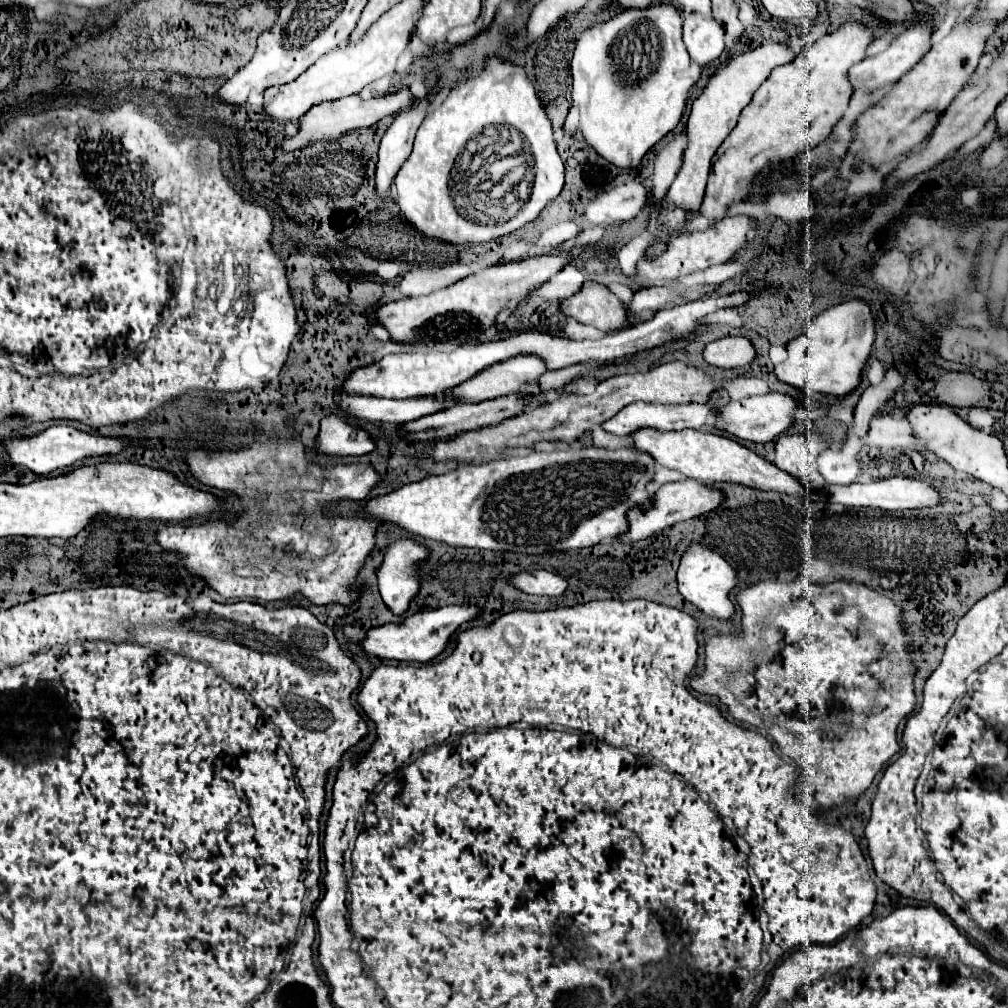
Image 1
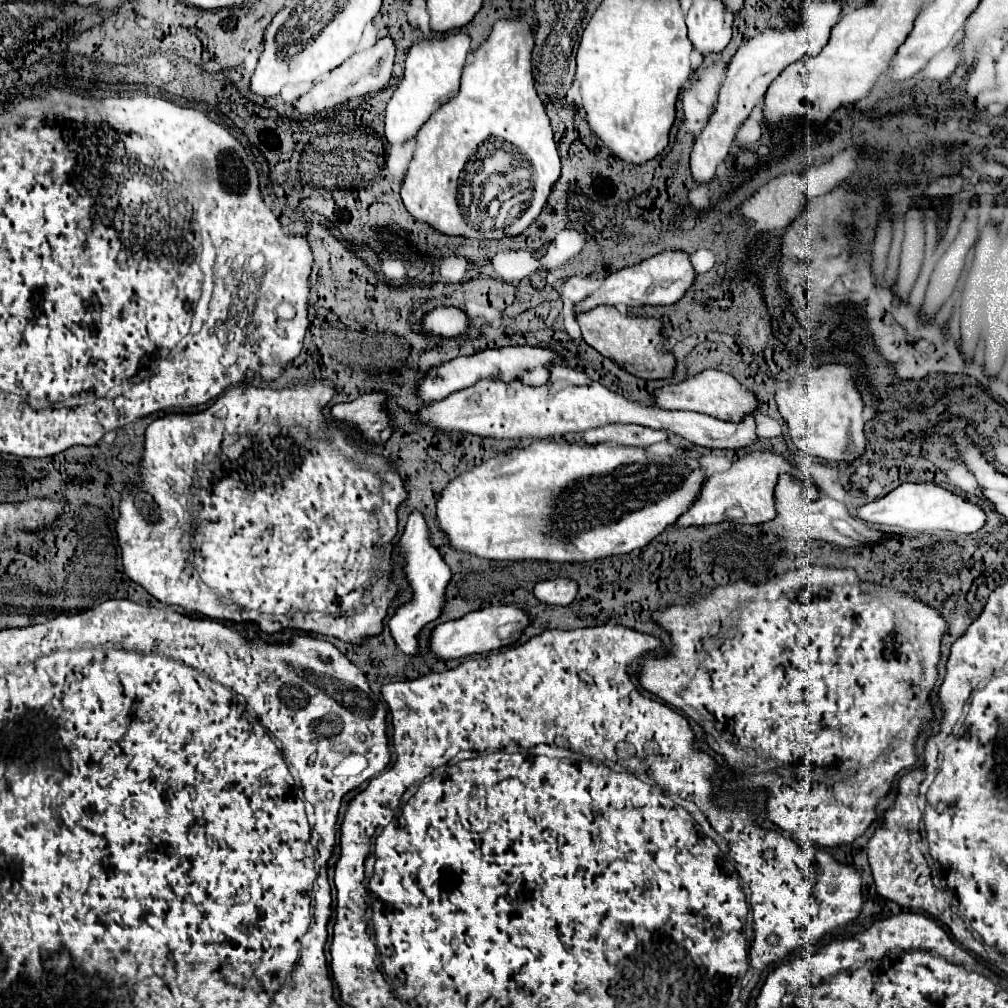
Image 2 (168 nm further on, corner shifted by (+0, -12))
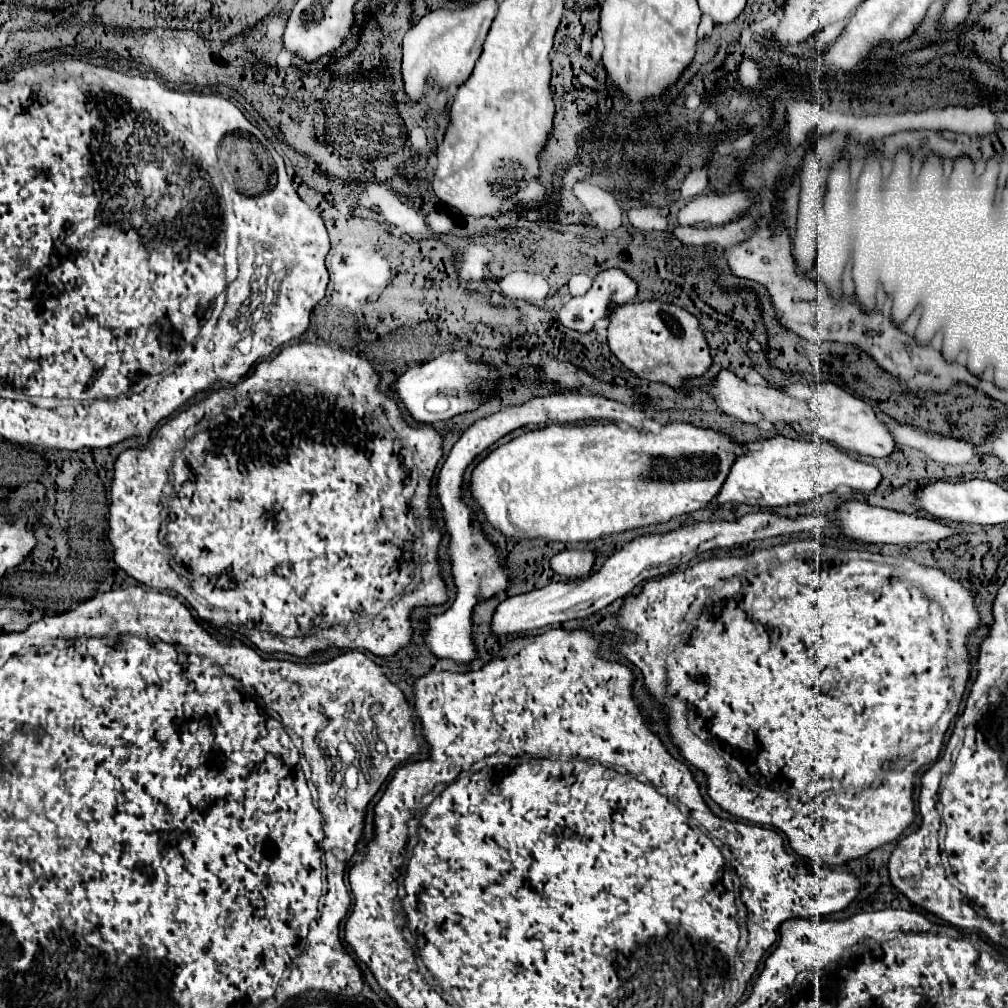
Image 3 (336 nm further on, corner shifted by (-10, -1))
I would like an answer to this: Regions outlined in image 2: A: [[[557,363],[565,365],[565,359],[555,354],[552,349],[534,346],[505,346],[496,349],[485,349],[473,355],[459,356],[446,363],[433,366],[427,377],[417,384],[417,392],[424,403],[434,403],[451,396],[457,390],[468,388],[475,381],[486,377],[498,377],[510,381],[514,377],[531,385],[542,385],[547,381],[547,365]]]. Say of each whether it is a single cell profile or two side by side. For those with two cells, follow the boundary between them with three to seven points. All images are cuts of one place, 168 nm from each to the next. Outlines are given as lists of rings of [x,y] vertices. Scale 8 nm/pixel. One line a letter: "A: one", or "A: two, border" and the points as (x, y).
A: one

